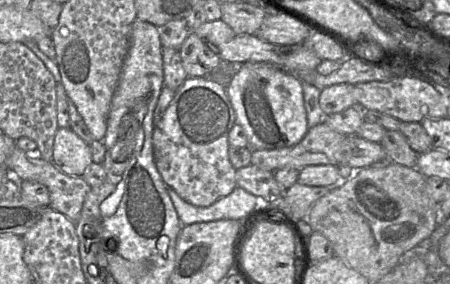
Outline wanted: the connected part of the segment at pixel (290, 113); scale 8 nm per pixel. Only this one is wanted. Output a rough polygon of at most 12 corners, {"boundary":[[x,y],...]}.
{"boundary":[[266,63],[226,86],[252,150],[308,131],[302,81]]}

